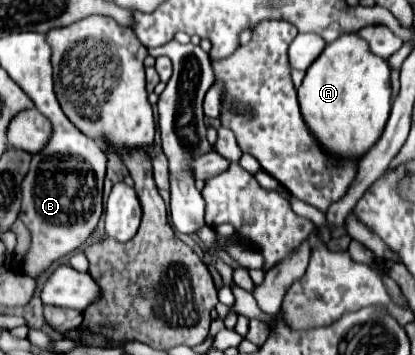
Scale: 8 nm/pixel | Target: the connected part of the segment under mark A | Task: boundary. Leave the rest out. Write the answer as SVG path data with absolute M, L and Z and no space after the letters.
M357 34L339 36L327 44L317 60L307 68L303 84L297 90L301 116L313 138L337 160L365 156L379 140L391 110L391 82L387 60L375 56L369 44Z

